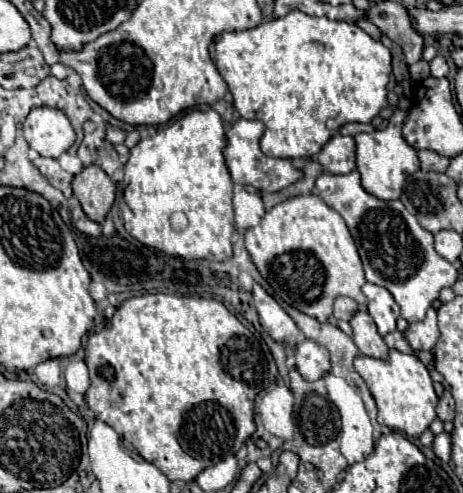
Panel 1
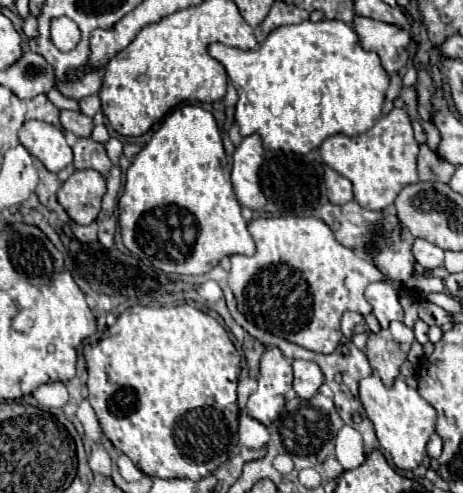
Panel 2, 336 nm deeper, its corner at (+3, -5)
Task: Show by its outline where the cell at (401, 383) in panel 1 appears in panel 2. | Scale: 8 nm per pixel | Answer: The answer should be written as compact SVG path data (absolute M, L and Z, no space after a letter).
M376 373L360 381L360 401L368 419L374 423L380 445L392 455L394 465L398 469L416 469L426 453L426 443L434 433L436 409L424 401L416 389L408 387L402 377L398 377L392 387L386 387Z

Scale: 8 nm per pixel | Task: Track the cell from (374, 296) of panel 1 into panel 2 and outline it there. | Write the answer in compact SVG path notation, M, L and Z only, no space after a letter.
M378 281L370 283L366 289L366 299L372 305L372 313L376 315L382 329L388 329L390 321L402 321L404 311L398 303L398 293L392 285Z

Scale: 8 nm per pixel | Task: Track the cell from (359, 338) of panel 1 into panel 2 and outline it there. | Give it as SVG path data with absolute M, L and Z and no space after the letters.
M399 321L391 322L388 329L379 333L368 333L364 351L372 369L380 375L386 387L390 387L398 377L398 369L407 360L414 341L413 329Z

